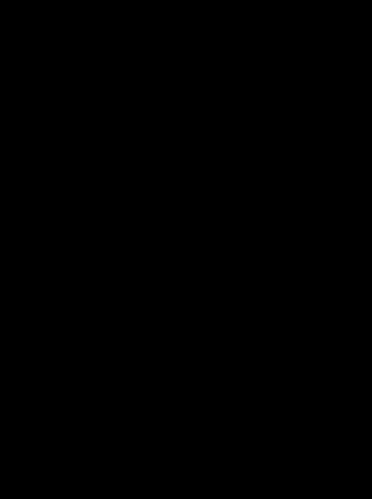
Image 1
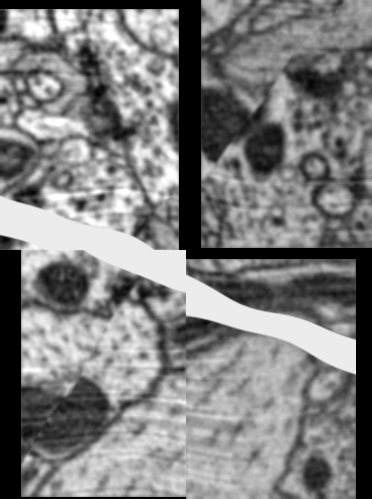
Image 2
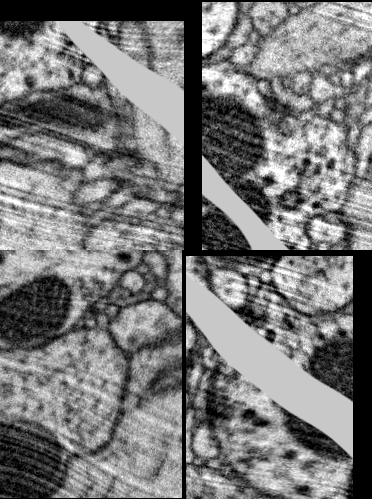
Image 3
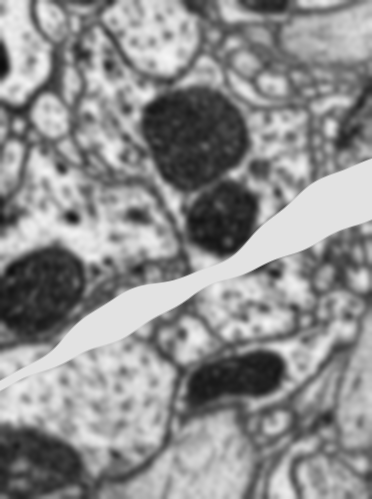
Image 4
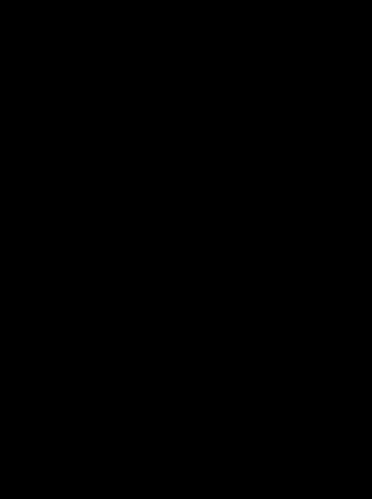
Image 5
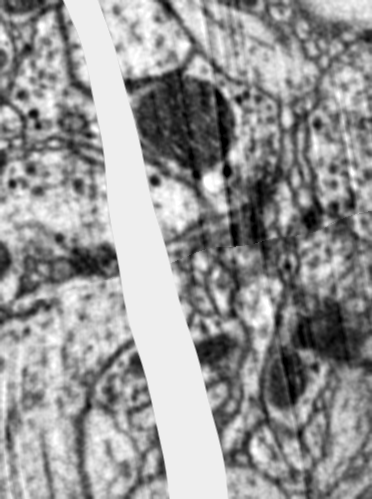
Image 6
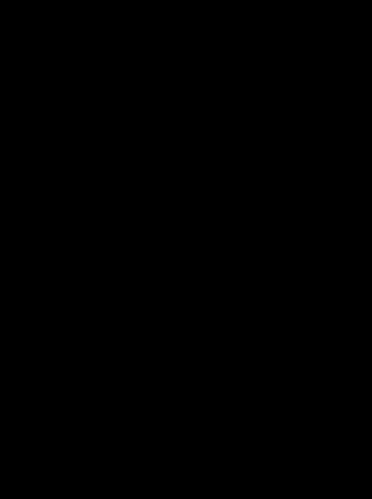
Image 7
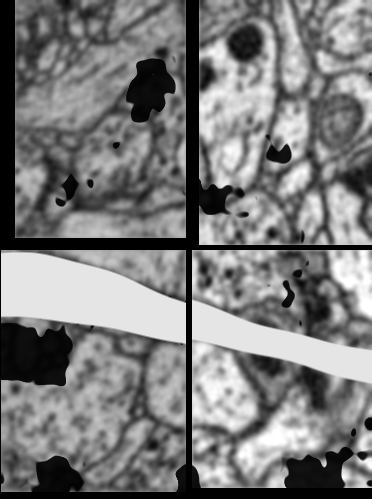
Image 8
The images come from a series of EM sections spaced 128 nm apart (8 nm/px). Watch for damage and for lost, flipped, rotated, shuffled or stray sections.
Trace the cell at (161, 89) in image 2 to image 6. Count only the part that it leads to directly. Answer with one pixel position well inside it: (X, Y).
(228, 141)

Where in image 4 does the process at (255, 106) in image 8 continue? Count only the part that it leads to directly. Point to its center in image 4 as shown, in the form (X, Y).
(152, 31)

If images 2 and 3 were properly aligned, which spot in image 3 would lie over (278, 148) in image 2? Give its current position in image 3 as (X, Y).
(251, 186)

